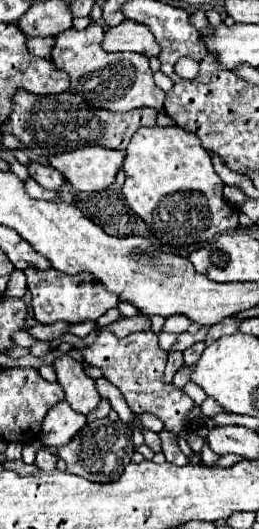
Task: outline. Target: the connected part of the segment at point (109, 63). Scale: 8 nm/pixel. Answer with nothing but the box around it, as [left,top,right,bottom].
[51,24,165,112]

